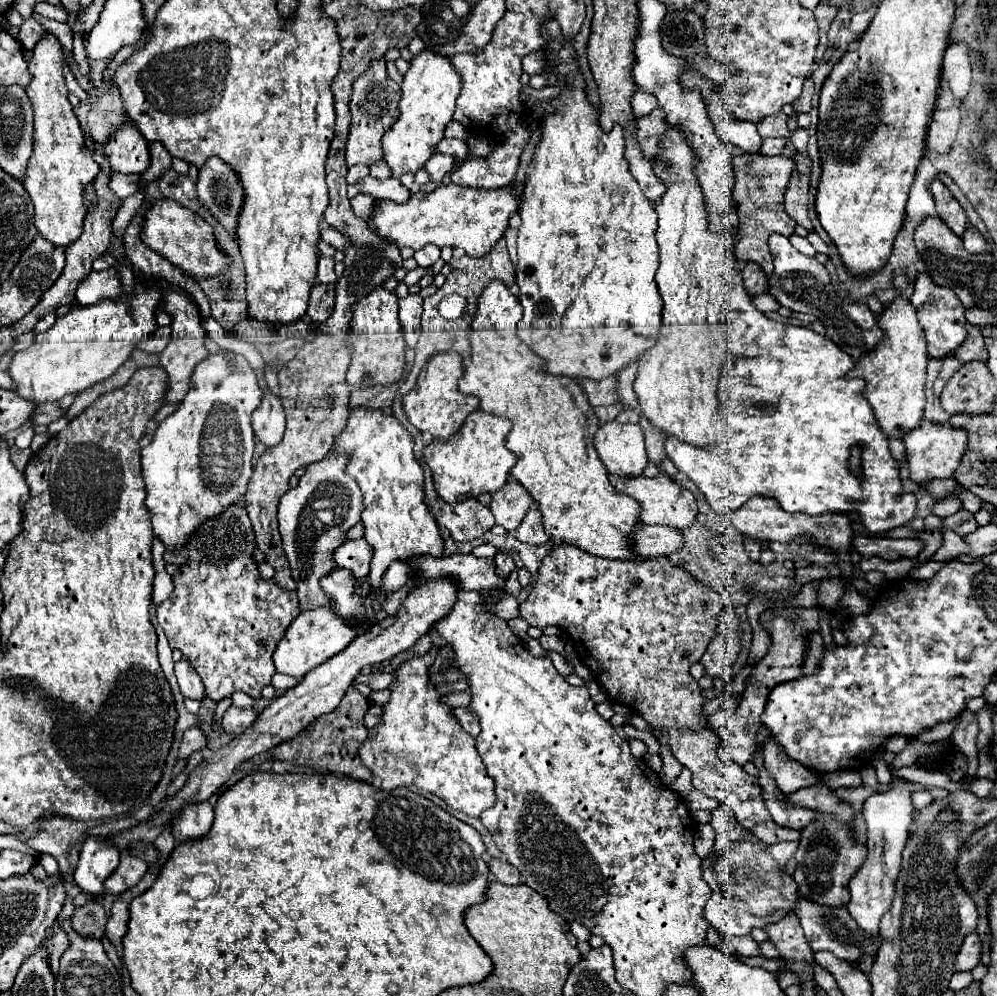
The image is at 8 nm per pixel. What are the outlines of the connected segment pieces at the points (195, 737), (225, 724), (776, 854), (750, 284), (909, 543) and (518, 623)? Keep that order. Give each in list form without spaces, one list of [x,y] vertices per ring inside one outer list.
[[[189,727],[185,733],[183,733],[183,741],[179,745],[179,757],[181,759],[187,759],[195,749],[203,749],[207,745],[205,741],[205,735],[199,727]]]
[[[229,707],[221,719],[221,727],[225,733],[231,735],[241,735],[245,729],[249,729],[253,725],[253,721],[257,719],[257,713],[253,709],[237,709],[237,707]]]
[[[779,843],[779,845],[773,845],[771,847],[771,853],[773,853],[773,859],[777,861],[777,865],[785,865],[789,857],[793,857],[797,851],[797,843]]]
[[[745,263],[745,267],[743,267],[743,283],[745,283],[745,289],[751,295],[767,291],[767,275],[757,263]]]
[[[855,535],[853,547],[865,557],[883,557],[883,559],[897,559],[897,557],[915,557],[923,543],[917,539],[887,539],[887,537],[863,537]]]
[[[518,617],[509,620],[507,623],[513,633],[521,640],[524,640],[527,637],[527,630],[529,628],[529,624],[524,619]]]

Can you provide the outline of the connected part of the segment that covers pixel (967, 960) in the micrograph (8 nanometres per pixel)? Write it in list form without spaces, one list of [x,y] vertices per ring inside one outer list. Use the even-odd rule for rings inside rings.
[[[971,933],[965,937],[955,961],[955,971],[971,971],[981,961],[981,937]]]

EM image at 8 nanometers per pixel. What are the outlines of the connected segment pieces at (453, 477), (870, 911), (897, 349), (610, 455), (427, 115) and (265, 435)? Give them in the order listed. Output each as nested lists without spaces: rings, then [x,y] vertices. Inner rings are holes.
[[[477,409],[465,419],[463,427],[451,439],[433,439],[433,443],[425,447],[423,455],[431,467],[435,491],[443,501],[459,503],[481,493],[493,493],[505,485],[517,459],[515,453],[505,447],[505,435],[509,429],[511,423],[507,419]]]
[[[895,785],[885,793],[873,793],[863,805],[863,815],[867,821],[867,857],[849,881],[851,899],[845,909],[855,919],[865,937],[879,939],[879,923],[885,911],[891,907],[895,877],[901,871],[901,853],[909,837],[909,825],[913,823],[911,789],[907,789],[907,785]]]
[[[903,297],[895,299],[891,307],[879,315],[879,327],[887,333],[887,339],[875,347],[873,353],[863,357],[855,375],[865,379],[863,397],[869,401],[879,425],[887,425],[887,437],[903,439],[909,431],[921,425],[925,407],[925,369],[927,369],[927,343],[923,339],[923,329],[915,317],[915,307]]]
[[[609,421],[595,433],[595,449],[607,471],[615,477],[639,477],[649,463],[643,431],[637,425]]]
[[[421,51],[411,59],[411,69],[401,83],[399,119],[389,131],[383,133],[383,161],[389,165],[395,179],[405,173],[417,173],[435,155],[435,145],[443,139],[445,125],[455,111],[455,99],[461,89],[461,79],[455,73],[451,61],[433,51]]]
[[[267,387],[263,391],[261,405],[253,411],[253,431],[265,443],[265,447],[277,445],[285,431],[285,415],[283,415],[283,403],[273,391]]]

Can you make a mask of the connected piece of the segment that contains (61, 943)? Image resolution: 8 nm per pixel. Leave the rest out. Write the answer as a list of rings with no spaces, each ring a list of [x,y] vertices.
[[[55,927],[53,935],[51,935],[51,941],[47,943],[47,949],[49,949],[51,969],[53,969],[53,973],[57,973],[57,969],[59,969],[59,957],[67,949],[67,935],[59,927]]]

